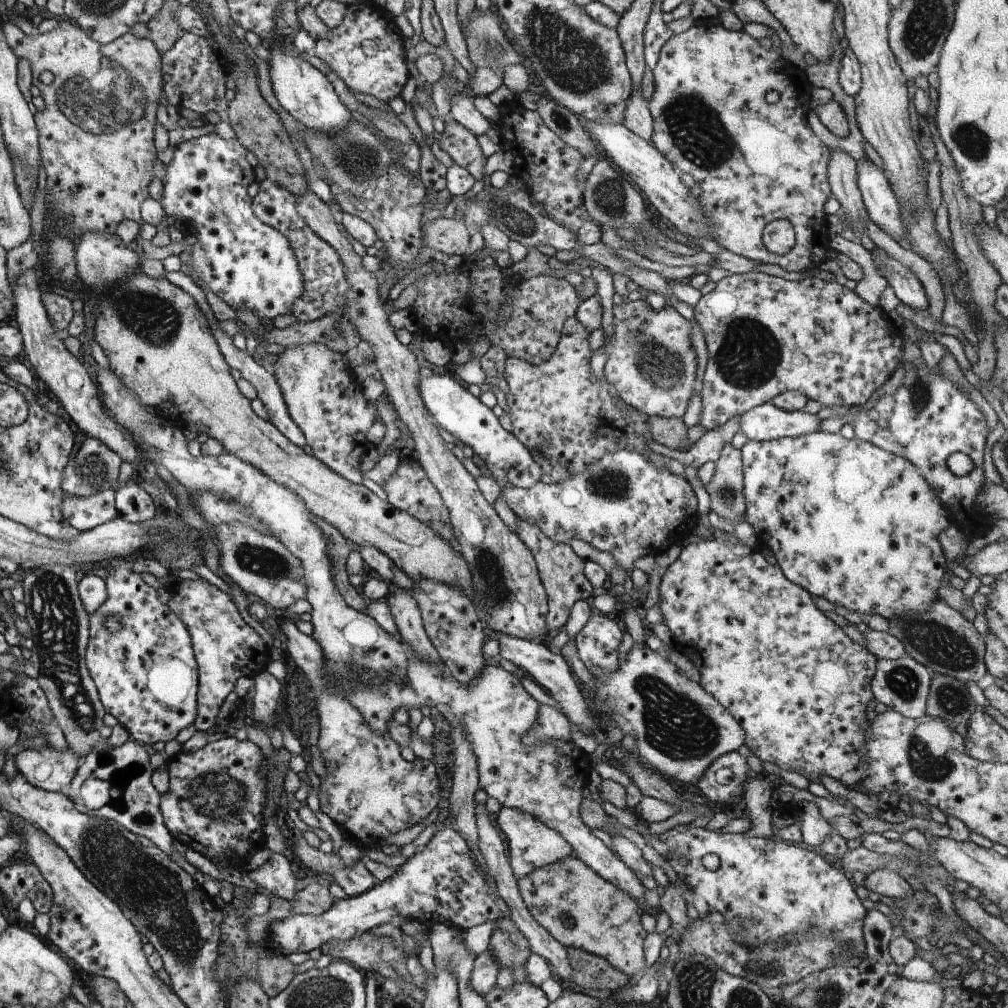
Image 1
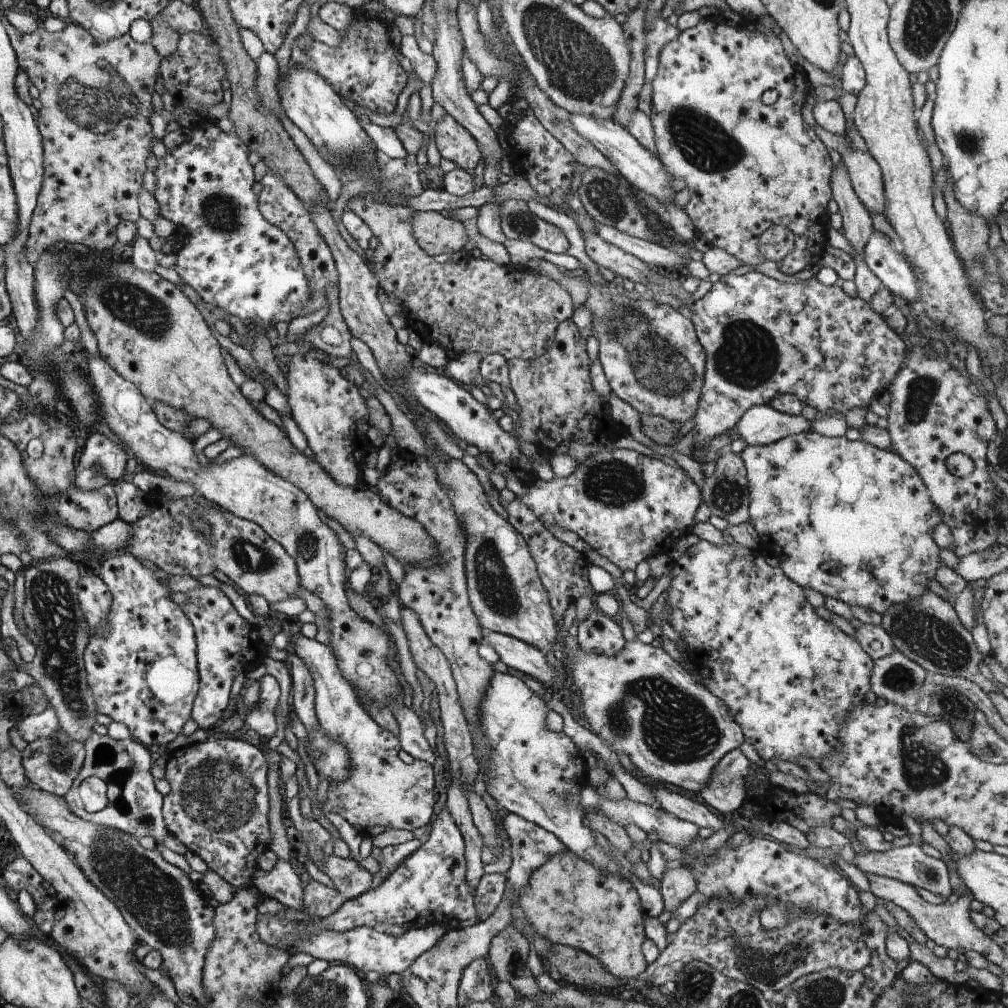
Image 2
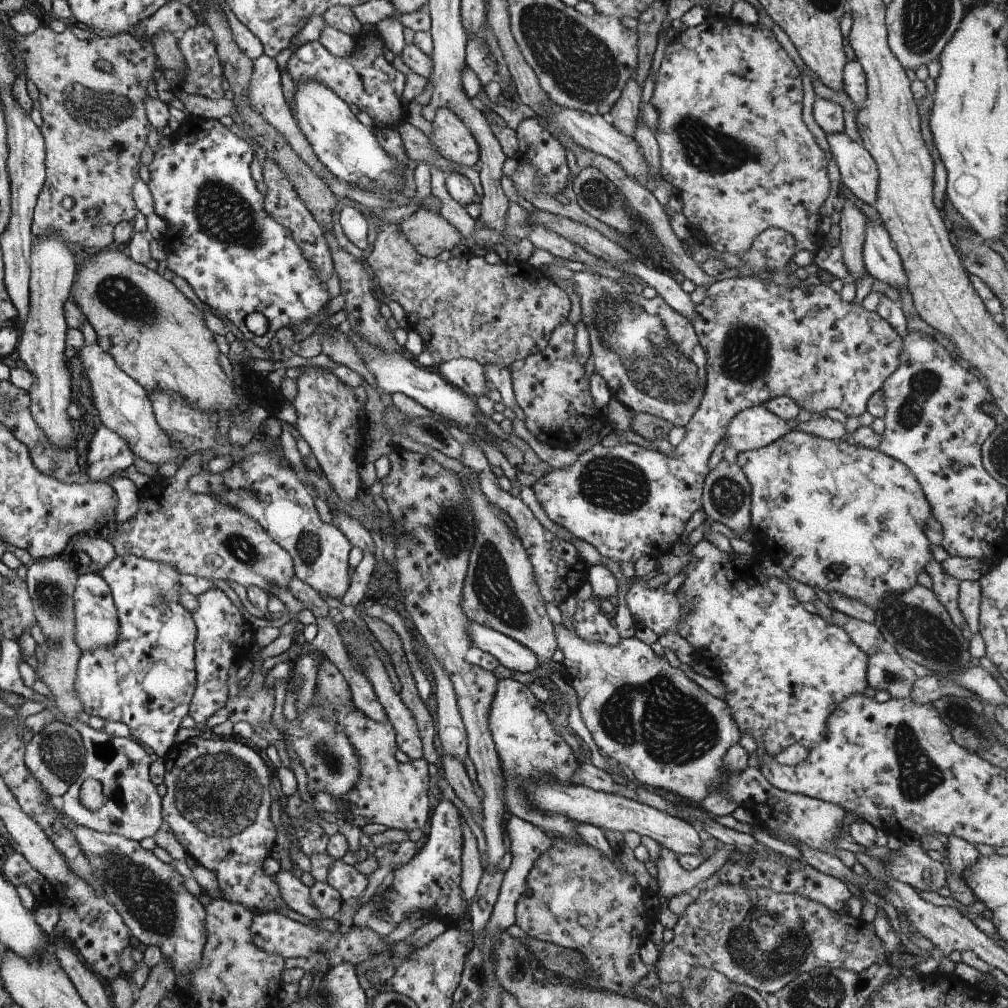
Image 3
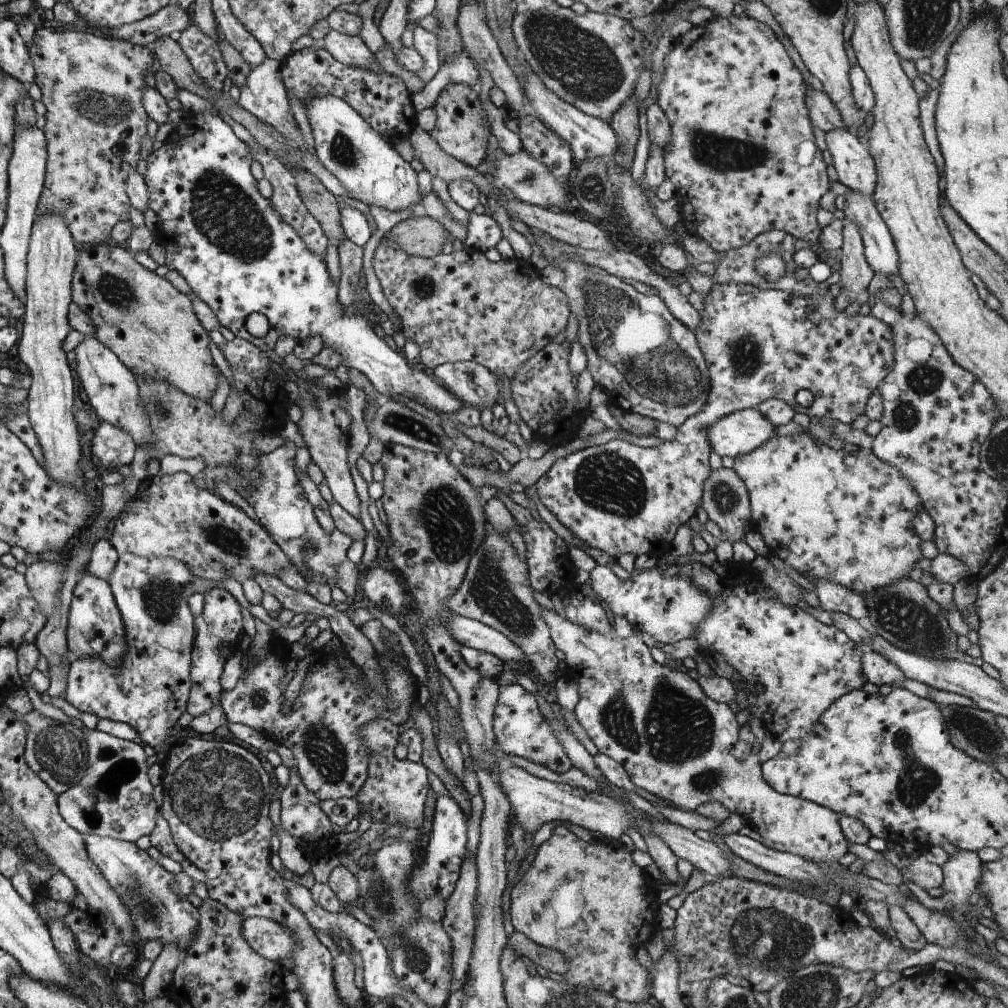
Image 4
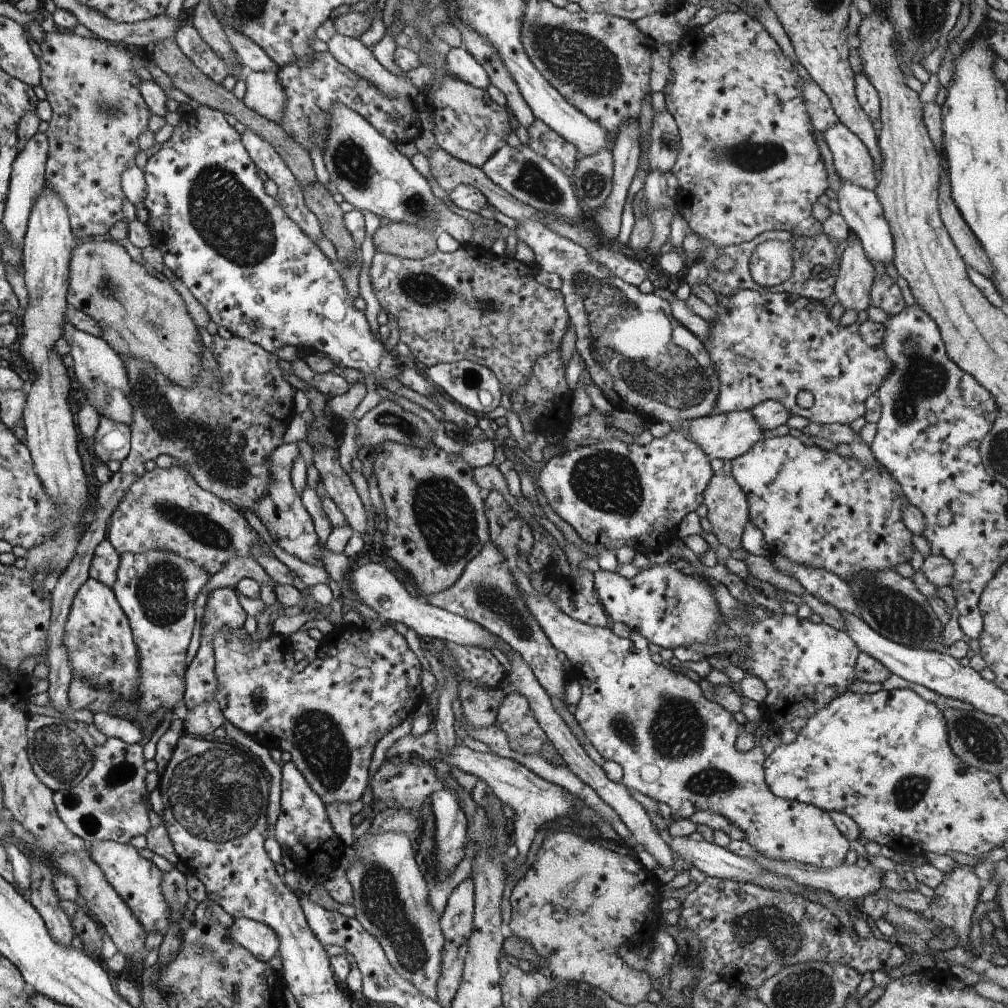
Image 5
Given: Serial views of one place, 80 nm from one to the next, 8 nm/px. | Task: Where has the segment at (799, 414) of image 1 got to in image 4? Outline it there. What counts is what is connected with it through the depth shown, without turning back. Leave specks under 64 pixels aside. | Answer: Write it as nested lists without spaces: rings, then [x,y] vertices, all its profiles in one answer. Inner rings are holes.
[[[744,409],[715,422],[707,431],[711,450],[721,457],[737,457],[776,436],[775,426],[756,409]]]

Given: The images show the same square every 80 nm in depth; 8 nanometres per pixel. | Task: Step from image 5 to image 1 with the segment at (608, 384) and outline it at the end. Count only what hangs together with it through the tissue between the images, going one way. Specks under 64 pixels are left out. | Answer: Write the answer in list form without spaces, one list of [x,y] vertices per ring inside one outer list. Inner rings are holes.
[[[643,298],[637,301],[624,300],[621,305],[613,306],[613,324],[617,331],[609,341],[606,339],[604,348],[608,354],[605,364],[605,378],[614,385],[619,398],[628,406],[634,407],[644,416],[672,417],[682,419],[690,397],[695,393],[696,368],[698,357],[691,340],[691,325],[674,307],[665,306],[659,312],[652,309]]]

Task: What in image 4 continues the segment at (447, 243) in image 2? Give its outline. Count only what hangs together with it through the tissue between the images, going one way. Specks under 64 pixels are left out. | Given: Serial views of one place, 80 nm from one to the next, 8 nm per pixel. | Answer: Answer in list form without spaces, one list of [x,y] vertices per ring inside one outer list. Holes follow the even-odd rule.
[[[412,215],[411,217],[395,224],[384,236],[394,248],[402,249],[406,254],[434,258],[442,254],[442,246],[448,241],[453,241],[451,234],[435,218],[428,215]]]

